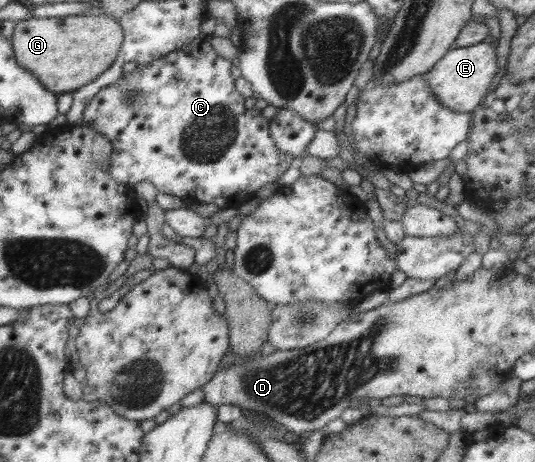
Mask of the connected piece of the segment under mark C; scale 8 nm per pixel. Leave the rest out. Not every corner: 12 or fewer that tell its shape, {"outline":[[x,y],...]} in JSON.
{"outline":[[208,36],[82,113],[118,184],[235,208],[293,160]]}

